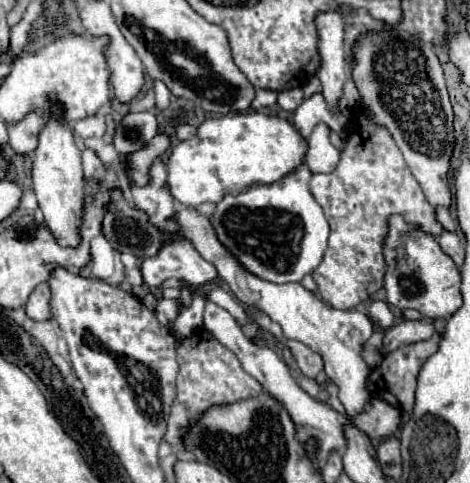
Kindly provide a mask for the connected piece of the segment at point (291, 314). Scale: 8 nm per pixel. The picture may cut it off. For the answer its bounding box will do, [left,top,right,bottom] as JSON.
[173,208,373,414]

